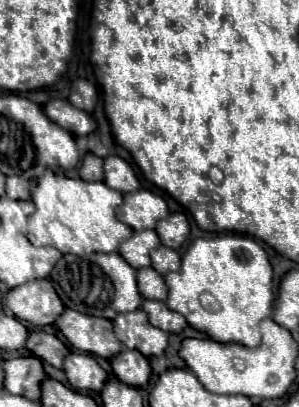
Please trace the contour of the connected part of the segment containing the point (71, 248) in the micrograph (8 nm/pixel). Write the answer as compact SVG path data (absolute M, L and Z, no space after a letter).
M46 170L40 178L36 188L32 190L32 202L36 206L36 212L30 216L28 220L28 232L34 240L34 244L38 246L52 246L56 250L60 250L62 254L76 254L76 256L84 256L88 252L116 252L120 242L126 240L128 236L132 236L132 230L122 224L116 218L116 208L122 204L122 194L108 188L102 182L84 182L80 178L66 178L66 176L56 176L52 170Z

